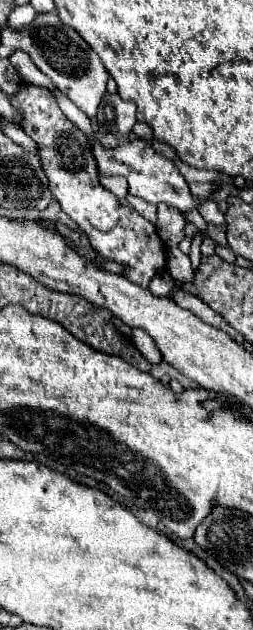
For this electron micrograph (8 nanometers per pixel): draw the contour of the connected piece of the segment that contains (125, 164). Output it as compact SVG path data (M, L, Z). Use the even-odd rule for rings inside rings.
M90 140L90 142L92 142L94 156L96 156L100 172L108 174L108 176L116 176L116 174L124 176L128 180L130 194L140 196L140 198L144 198L146 202L152 202L152 204L166 202L168 206L174 206L174 208L178 208L182 212L196 208L196 200L192 198L190 188L188 188L184 176L178 172L178 168L174 166L174 162L168 160L168 158L164 158L162 154L158 154L150 146L150 142L146 142L146 140L132 140L128 144L112 148L112 150L104 148L96 140Z

